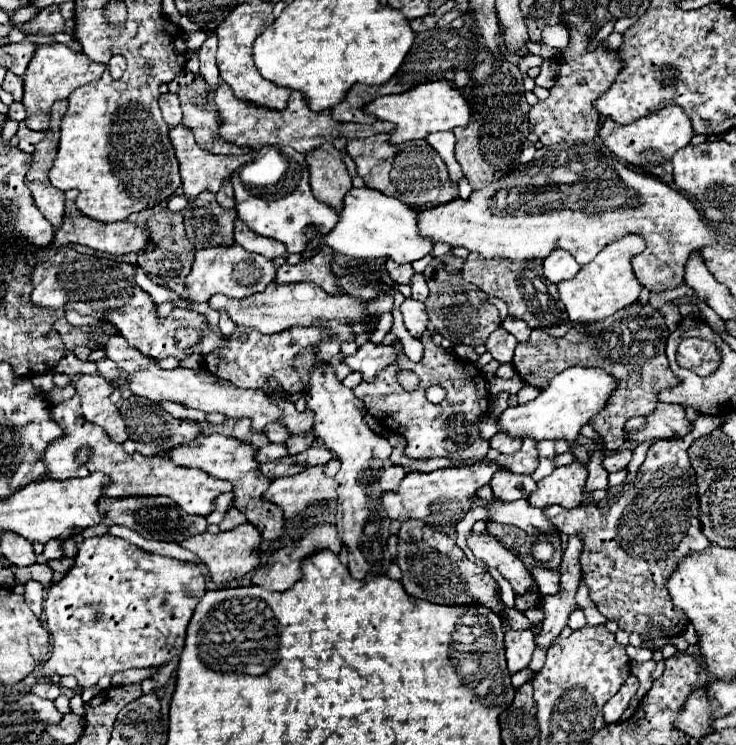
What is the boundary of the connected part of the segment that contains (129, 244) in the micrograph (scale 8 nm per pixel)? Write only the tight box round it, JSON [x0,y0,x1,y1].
[51,190,151,254]

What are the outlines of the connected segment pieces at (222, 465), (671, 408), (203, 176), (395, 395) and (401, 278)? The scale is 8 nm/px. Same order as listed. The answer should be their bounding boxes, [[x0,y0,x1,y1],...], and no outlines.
[[159,434,283,540],[625,402,691,440],[169,126,253,200],[353,332,489,460],[385,260,413,284]]

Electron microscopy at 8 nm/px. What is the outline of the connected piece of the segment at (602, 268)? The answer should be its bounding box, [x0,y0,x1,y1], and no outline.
[557,234,645,324]

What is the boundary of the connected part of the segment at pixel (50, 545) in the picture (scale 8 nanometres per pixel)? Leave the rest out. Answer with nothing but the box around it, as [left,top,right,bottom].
[43,540,63,560]

